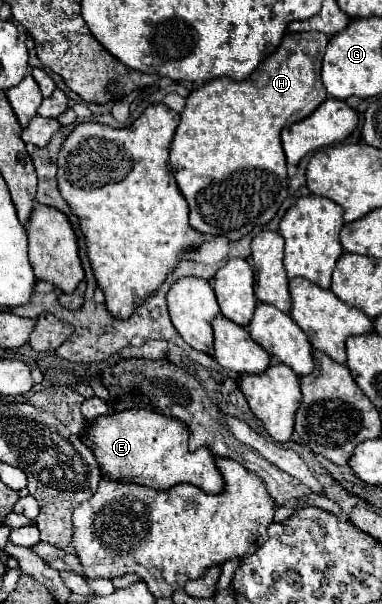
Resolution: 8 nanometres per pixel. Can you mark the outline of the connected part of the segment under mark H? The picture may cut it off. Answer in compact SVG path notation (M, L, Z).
M286 33L276 53L264 59L248 79L232 81L230 77L218 77L186 97L186 107L180 113L180 125L170 145L170 165L178 189L188 201L190 225L196 231L238 241L276 215L288 195L286 157L280 143L280 131L290 123L306 119L326 101L328 93L320 79L320 63L326 45L328 35L324 33Z

